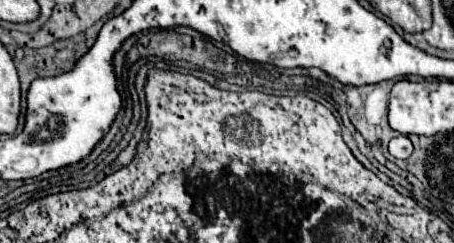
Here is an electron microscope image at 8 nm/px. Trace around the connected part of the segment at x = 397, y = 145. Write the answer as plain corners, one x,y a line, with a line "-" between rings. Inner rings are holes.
404,137
404,139
392,139
388,151
396,159
408,159
410,153
412,153
412,143
410,143
408,137

